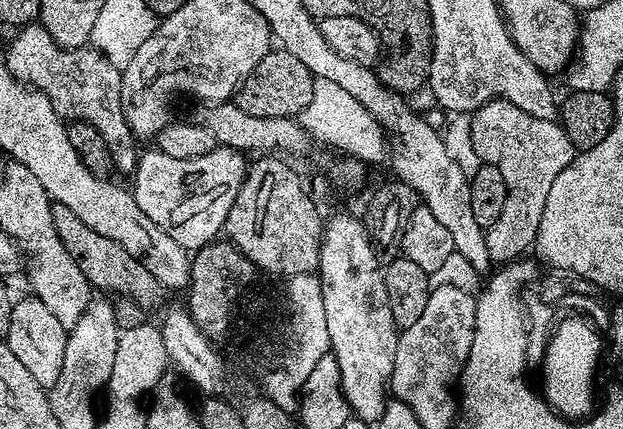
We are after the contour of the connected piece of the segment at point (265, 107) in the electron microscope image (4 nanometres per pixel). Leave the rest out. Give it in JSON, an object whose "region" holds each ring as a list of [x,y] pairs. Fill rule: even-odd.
{"region":[[[282,48],[269,49],[258,64],[244,78],[240,89],[234,95],[234,101],[238,108],[244,112],[250,112],[250,116],[270,116],[271,118],[295,119],[310,104],[310,96],[314,96],[314,84],[316,78],[295,56],[290,56]]]}

